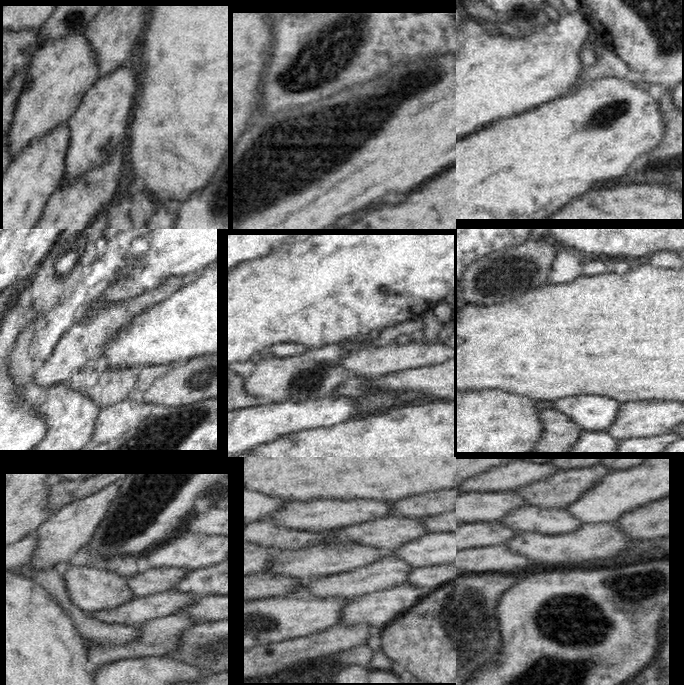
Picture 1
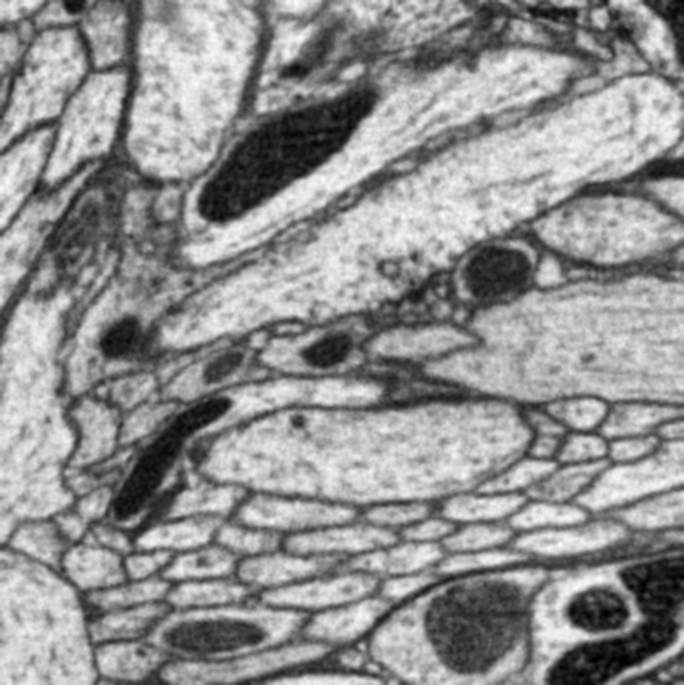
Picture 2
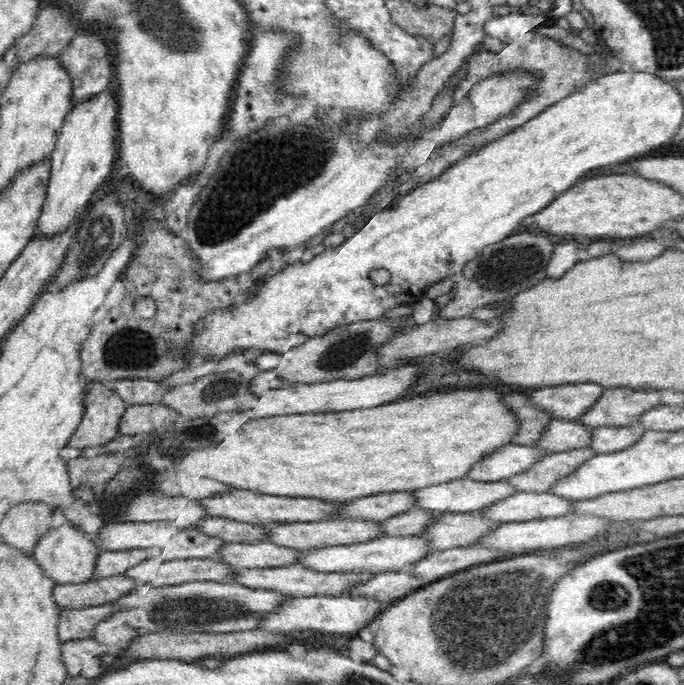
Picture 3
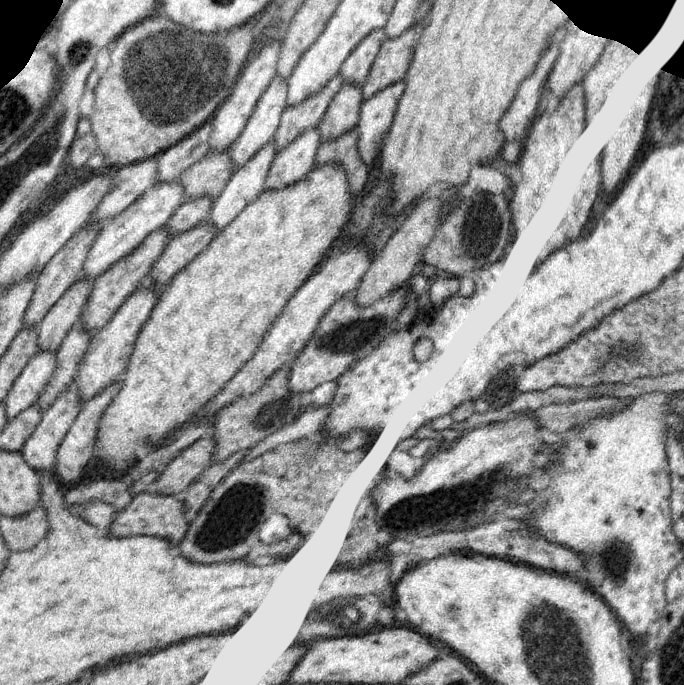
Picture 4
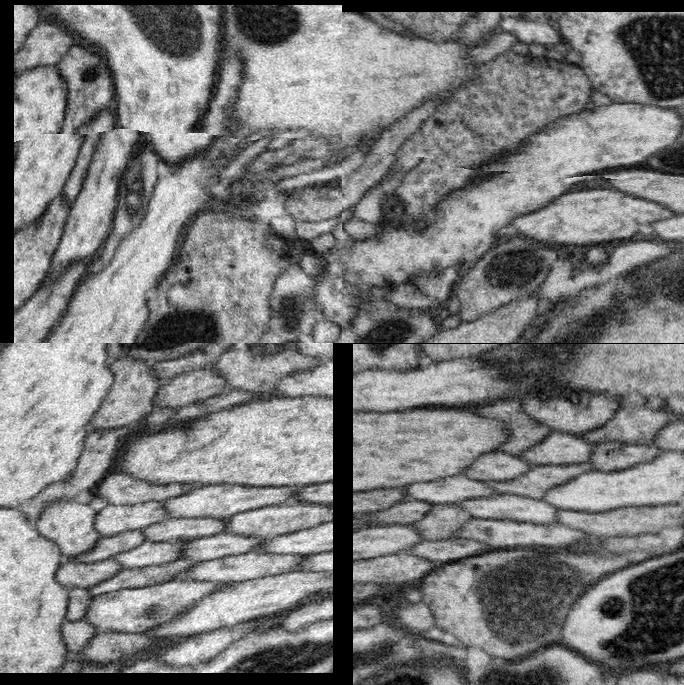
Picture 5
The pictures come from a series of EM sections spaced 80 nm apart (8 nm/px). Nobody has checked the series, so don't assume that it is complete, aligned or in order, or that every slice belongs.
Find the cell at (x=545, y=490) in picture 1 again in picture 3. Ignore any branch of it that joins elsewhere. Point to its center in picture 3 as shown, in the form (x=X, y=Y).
(x=539, y=477)

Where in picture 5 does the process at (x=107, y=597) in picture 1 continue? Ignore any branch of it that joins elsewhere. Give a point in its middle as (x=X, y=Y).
(x=70, y=523)

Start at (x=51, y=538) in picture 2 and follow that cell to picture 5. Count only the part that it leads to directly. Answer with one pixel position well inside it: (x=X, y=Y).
(x=100, y=444)

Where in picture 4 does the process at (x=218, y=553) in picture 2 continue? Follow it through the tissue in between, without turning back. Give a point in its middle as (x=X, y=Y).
(x=34, y=377)

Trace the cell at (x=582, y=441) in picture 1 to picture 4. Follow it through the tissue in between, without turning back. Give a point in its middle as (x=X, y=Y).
(x=341, y=113)

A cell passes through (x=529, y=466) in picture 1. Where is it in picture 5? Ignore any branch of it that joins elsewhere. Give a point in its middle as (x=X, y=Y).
(x=500, y=467)

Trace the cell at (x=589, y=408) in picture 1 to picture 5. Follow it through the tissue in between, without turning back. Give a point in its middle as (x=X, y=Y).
(x=590, y=413)

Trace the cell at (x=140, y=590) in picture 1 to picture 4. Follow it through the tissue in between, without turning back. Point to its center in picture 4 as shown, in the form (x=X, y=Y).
(x=15, y=432)

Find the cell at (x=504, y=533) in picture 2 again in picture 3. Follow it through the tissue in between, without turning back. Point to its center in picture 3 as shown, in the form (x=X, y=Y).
(x=449, y=530)

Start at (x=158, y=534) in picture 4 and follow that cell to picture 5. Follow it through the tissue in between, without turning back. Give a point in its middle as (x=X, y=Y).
(x=130, y=399)

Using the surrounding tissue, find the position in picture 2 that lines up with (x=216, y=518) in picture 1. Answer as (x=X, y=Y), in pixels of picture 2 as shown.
(x=209, y=497)

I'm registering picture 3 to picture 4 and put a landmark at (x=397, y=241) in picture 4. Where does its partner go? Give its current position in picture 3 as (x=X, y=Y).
(x=456, y=340)

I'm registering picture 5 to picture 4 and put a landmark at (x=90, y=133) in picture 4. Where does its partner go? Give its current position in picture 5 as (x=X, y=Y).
(x=427, y=624)

